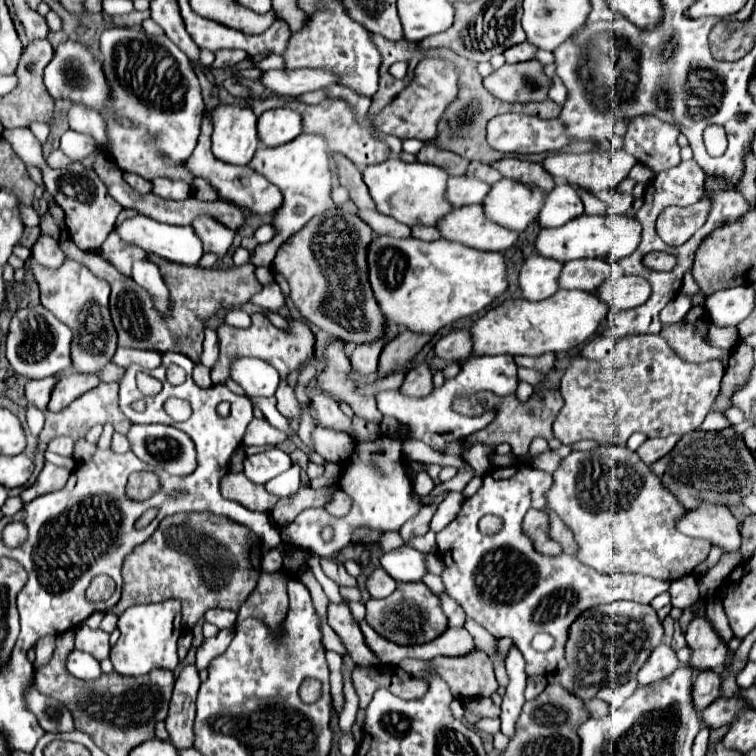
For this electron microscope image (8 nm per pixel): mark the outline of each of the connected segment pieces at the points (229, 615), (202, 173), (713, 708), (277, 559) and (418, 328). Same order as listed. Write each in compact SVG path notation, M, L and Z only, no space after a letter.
M214 608L214 610L208 610L206 614L204 614L204 618L210 622L210 624L214 624L214 626L218 626L218 628L234 628L234 624L236 624L236 612L232 612L232 610L220 610L220 608Z
M208 109L204 110L201 133L198 138L198 146L192 152L192 156L186 160L186 170L194 176L194 178L204 178L222 200L230 200L232 204L250 210L252 214L272 214L282 206L282 192L270 184L268 180L264 180L264 176L256 174L252 168L248 166L234 166L234 164L226 164L218 158L214 158L211 150L212 123L210 122L210 115Z
M734 696L734 698L718 698L718 700L714 700L714 704L710 704L702 712L702 722L708 728L720 728L720 726L732 722L742 708L746 708L746 702L742 698L738 698L738 696Z
M270 550L268 554L264 554L262 568L264 568L264 572L274 572L274 570L280 570L280 568L282 568L282 554L280 554L278 550Z
M376 234L370 242L368 252L368 280L374 292L374 298L378 300L378 306L382 314L398 324L404 326L410 332L418 334L436 334L440 328L450 326L452 322L478 314L486 306L492 304L502 292L506 292L506 266L500 252L482 252L468 246L462 246L458 242L450 240L416 240L416 238L392 238L384 234Z

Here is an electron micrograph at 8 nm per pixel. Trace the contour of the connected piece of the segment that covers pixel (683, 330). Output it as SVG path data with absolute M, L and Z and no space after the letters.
M702 312L698 320L688 322L682 320L678 324L666 326L662 328L662 338L666 338L666 342L670 344L670 348L674 348L674 352L678 352L678 356L682 356L684 360L694 360L694 362L706 362L706 360L714 360L720 358L724 364L728 362L728 350L720 350L720 348L712 348L706 338L702 334L706 334L710 320L708 314Z

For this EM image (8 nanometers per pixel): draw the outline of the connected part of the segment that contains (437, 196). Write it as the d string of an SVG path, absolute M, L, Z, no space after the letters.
M388 158L386 162L366 166L362 176L370 190L372 200L376 202L376 210L396 218L406 226L412 224L436 226L436 222L452 210L452 206L444 200L448 174L434 164L422 164L422 162L408 164L400 158Z

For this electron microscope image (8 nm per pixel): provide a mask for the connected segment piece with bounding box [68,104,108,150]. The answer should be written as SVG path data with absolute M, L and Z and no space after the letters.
M72 104L70 112L68 112L68 122L70 122L72 130L92 136L98 144L98 150L104 150L108 146L106 124L98 112L88 110L82 104Z

